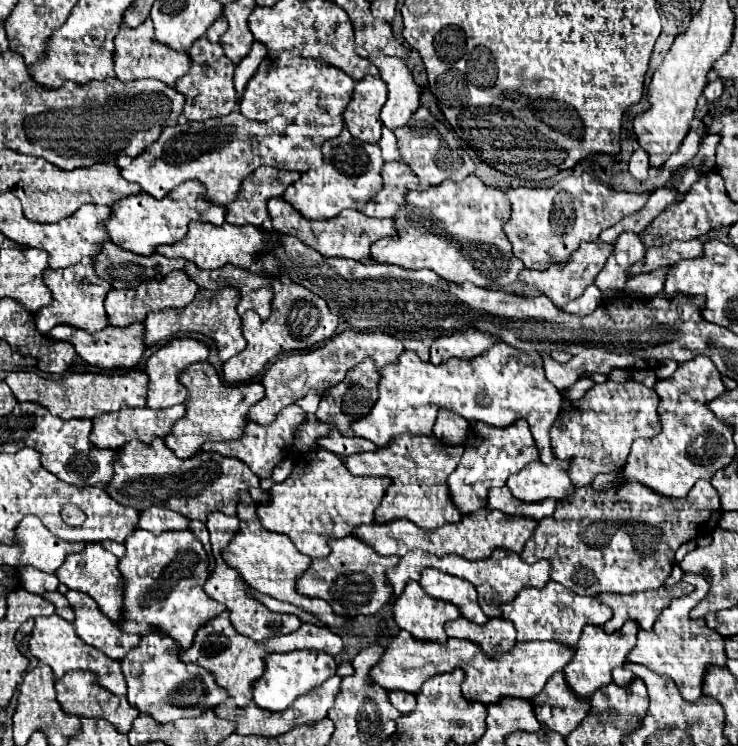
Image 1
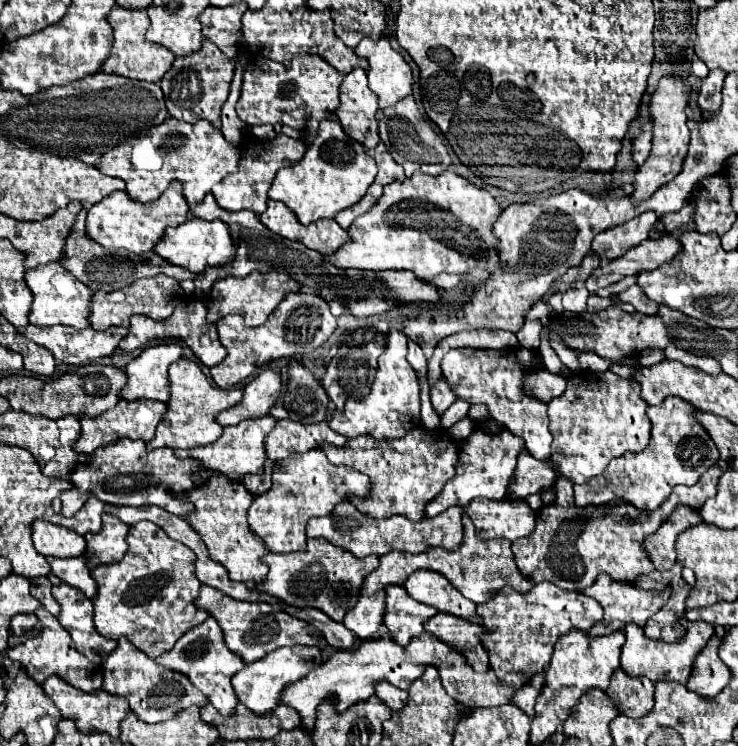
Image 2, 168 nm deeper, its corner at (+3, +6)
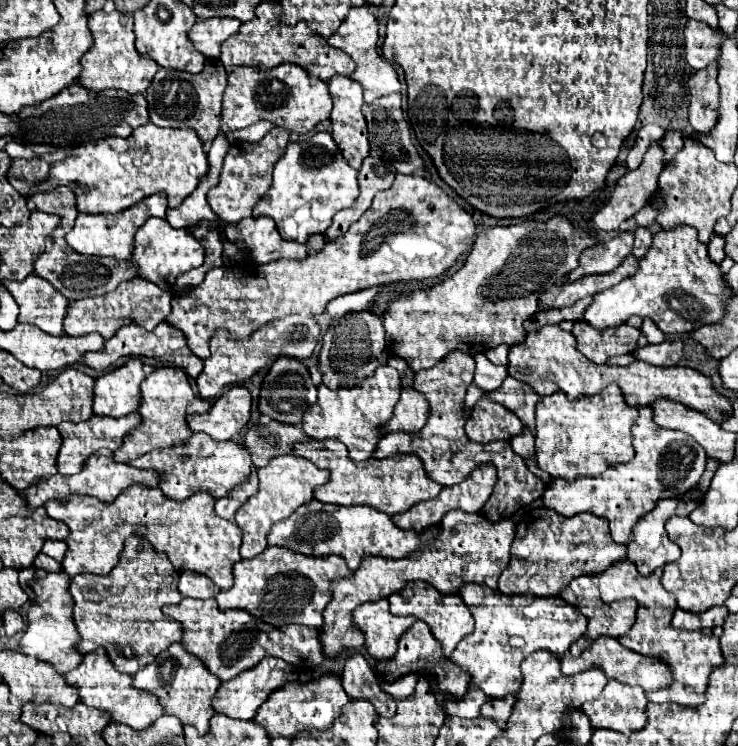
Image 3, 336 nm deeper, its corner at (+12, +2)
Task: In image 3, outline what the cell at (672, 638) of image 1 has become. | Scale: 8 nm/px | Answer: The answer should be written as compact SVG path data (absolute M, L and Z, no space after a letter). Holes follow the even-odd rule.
M616 638L594 640L592 646L586 648L578 658L572 658L572 654L566 652L560 658L560 664L562 664L564 676L574 676L588 668L598 668L606 674L606 678L616 678L630 686L638 684L644 688L644 692L654 692L656 688L666 688L668 680L672 680L672 676L668 676L668 668L664 668L664 664L660 664L660 660L648 660L648 656L636 656L636 652L628 652L628 648L624 648Z

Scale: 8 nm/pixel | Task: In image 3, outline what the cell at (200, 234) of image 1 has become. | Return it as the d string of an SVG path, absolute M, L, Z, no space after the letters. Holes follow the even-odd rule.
M148 218L134 236L134 250L132 250L132 262L138 266L138 278L154 282L154 284L172 284L176 282L176 276L182 272L188 272L192 268L202 266L204 262L204 250L200 248L200 242L188 234L186 228L172 228L162 218Z

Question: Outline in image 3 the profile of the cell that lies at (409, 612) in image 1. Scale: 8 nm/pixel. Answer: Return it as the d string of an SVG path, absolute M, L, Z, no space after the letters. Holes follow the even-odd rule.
M388 600L364 602L352 614L354 626L364 634L364 646L368 656L384 660L396 652L400 636L416 622L412 616L392 616L388 612Z

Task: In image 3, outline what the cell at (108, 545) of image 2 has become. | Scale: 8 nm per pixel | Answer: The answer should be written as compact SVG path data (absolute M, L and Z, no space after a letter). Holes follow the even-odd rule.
M132 484L112 504L104 504L90 496L72 494L66 500L48 500L44 508L50 518L60 520L70 528L66 540L68 552L62 560L62 568L72 578L82 572L102 576L108 574L116 566L126 538L138 536L150 542L156 552L164 552L178 572L192 570L204 574L220 590L228 590L234 584L230 568L238 562L240 528L228 520L220 520L212 512L214 502L216 500L212 500L212 496L204 496L204 492L176 502L162 496L158 488Z

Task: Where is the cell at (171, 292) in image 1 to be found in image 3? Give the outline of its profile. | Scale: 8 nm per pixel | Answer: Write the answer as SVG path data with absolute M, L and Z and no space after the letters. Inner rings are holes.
M140 278L126 280L114 292L108 292L104 296L82 298L82 300L70 302L64 324L62 324L64 334L84 336L88 332L98 332L104 340L108 340L110 336L114 336L114 332L118 328L128 326L128 324L138 324L146 330L154 330L164 320L164 316L168 316L170 300L172 300L170 290L162 290L156 284L152 284L148 280L140 280Z

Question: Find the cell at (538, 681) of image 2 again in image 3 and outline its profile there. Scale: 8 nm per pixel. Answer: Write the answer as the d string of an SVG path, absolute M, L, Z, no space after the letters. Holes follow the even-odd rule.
M506 696L506 698L496 698L496 700L488 700L482 708L480 708L480 716L494 720L500 728L506 724L510 712L512 712L512 704L514 704L514 696Z

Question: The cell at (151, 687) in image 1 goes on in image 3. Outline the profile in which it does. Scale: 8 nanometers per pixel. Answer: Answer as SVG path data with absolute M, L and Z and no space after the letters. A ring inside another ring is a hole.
M102 648L84 656L78 668L64 674L64 680L66 684L78 688L82 704L108 712L114 722L126 724L132 730L144 730L164 714L160 712L160 704L156 704L156 696L148 692L136 692L136 688L132 688L132 676L116 672L116 668L112 668L112 662L108 662L108 656L104 656Z

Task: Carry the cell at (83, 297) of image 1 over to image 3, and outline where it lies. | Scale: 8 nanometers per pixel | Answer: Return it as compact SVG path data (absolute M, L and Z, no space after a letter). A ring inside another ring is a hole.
M32 274L22 282L4 280L2 284L20 306L18 322L34 324L52 336L62 334L62 320L68 310L68 300L54 292L46 280L40 280L40 276Z

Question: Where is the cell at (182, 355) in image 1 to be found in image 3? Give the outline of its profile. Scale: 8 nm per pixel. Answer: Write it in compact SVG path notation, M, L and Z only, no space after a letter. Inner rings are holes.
M138 358L128 360L122 368L96 378L92 404L94 414L120 418L134 412L136 404L140 404L138 392L144 378L144 364Z

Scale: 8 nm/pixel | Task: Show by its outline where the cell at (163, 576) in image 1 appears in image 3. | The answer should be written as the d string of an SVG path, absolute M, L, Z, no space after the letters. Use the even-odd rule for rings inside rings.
M128 538L120 554L118 564L106 576L74 576L68 592L74 600L74 624L80 634L78 652L88 654L96 648L104 648L114 668L124 674L136 674L150 664L170 644L180 640L180 624L168 620L162 614L164 604L180 602L182 596L176 588L178 572L172 568L166 556L154 552L144 542Z

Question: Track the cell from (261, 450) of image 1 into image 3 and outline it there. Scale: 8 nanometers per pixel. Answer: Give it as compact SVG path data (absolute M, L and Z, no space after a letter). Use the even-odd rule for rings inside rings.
M194 432L186 442L176 444L164 450L152 450L148 456L128 460L128 466L140 470L156 470L160 474L158 488L164 492L166 498L172 500L186 500L196 492L208 492L214 498L226 496L240 480L246 480L252 468L248 450L236 442L216 442L204 432Z

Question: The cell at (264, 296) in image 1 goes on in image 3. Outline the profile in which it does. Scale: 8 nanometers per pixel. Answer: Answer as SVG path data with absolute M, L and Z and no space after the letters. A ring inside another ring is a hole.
M396 174L394 184L378 192L372 206L362 214L350 230L324 244L320 252L308 252L306 260L274 260L264 266L220 266L212 268L204 282L192 292L184 292L172 298L172 312L164 318L168 324L184 332L188 348L198 358L208 358L208 342L216 330L226 330L232 340L244 340L258 328L284 318L288 314L318 316L324 312L326 304L336 296L358 292L370 286L410 282L422 278L436 278L454 266L458 256L468 252L474 244L474 222L466 210L462 210L452 198L448 198L434 182L422 176Z

